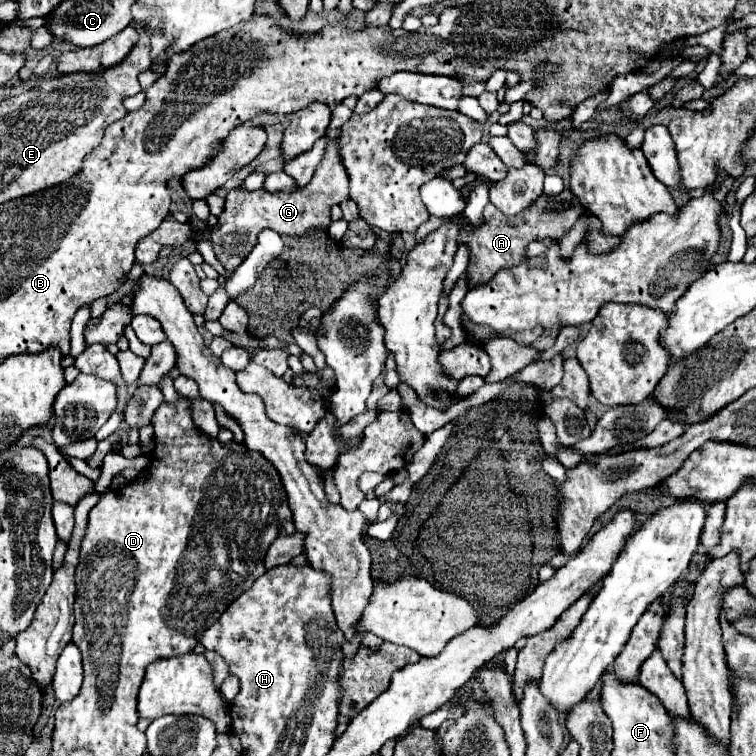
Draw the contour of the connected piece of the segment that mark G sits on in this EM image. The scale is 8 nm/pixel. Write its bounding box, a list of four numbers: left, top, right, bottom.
[209,138,349,272]

